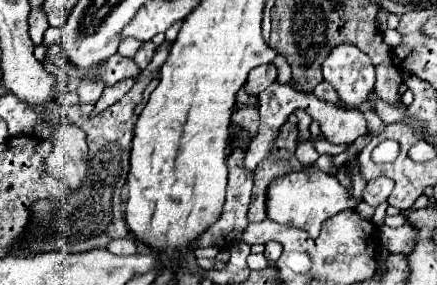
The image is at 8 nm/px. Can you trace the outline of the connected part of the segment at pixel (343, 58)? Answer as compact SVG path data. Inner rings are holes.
M353 44L335 46L321 64L329 82L347 106L359 106L375 84L375 66L365 52Z

